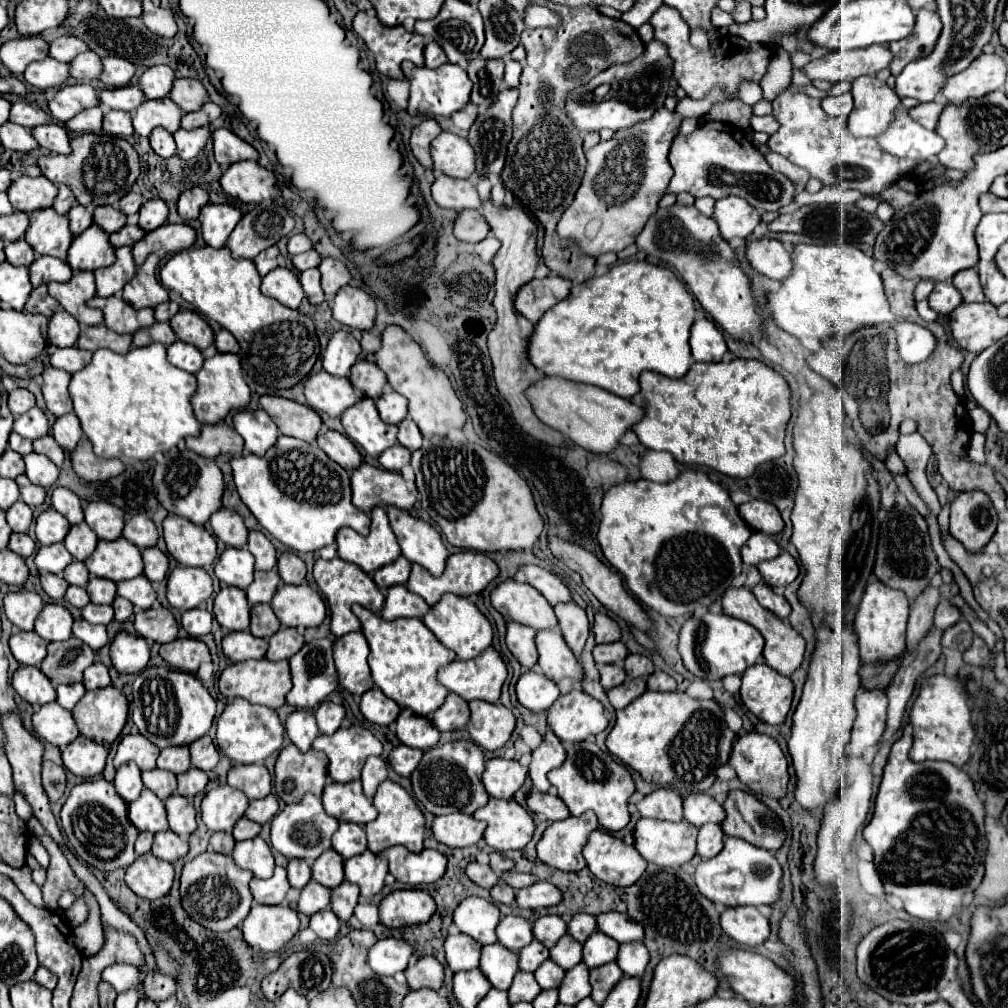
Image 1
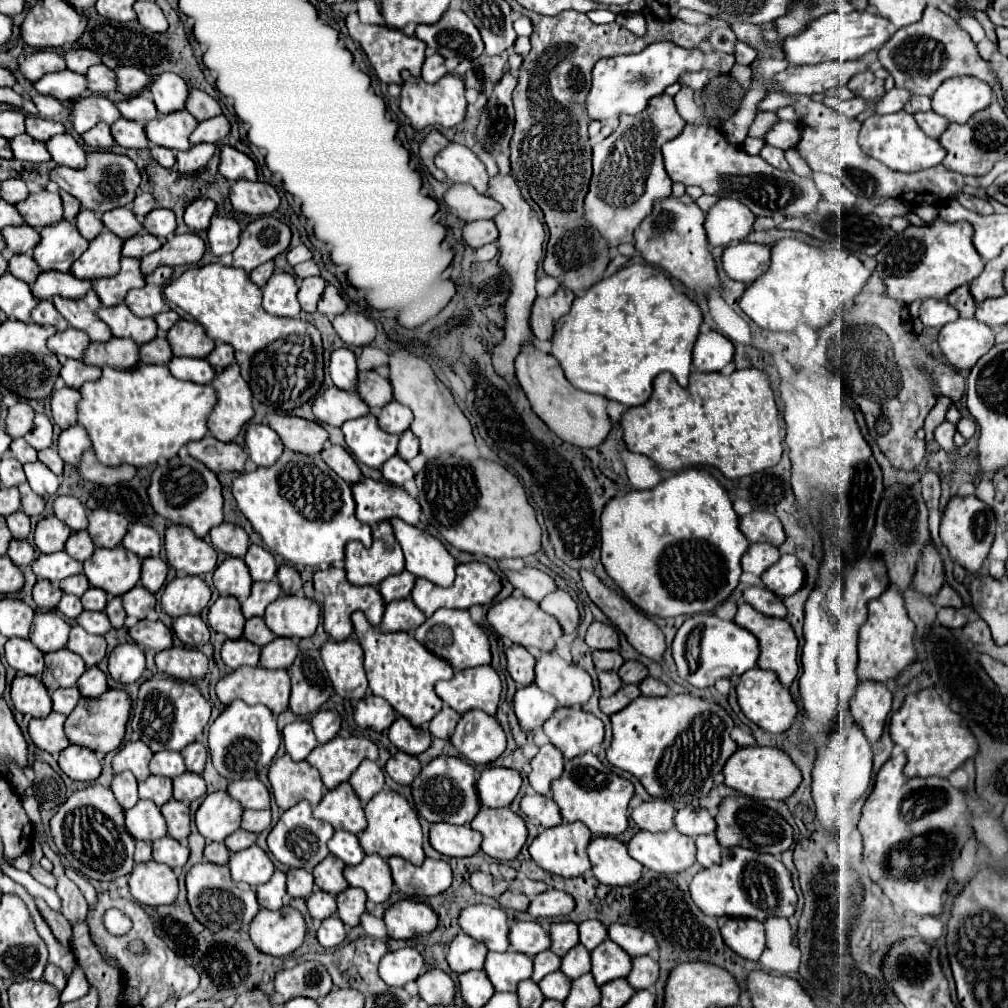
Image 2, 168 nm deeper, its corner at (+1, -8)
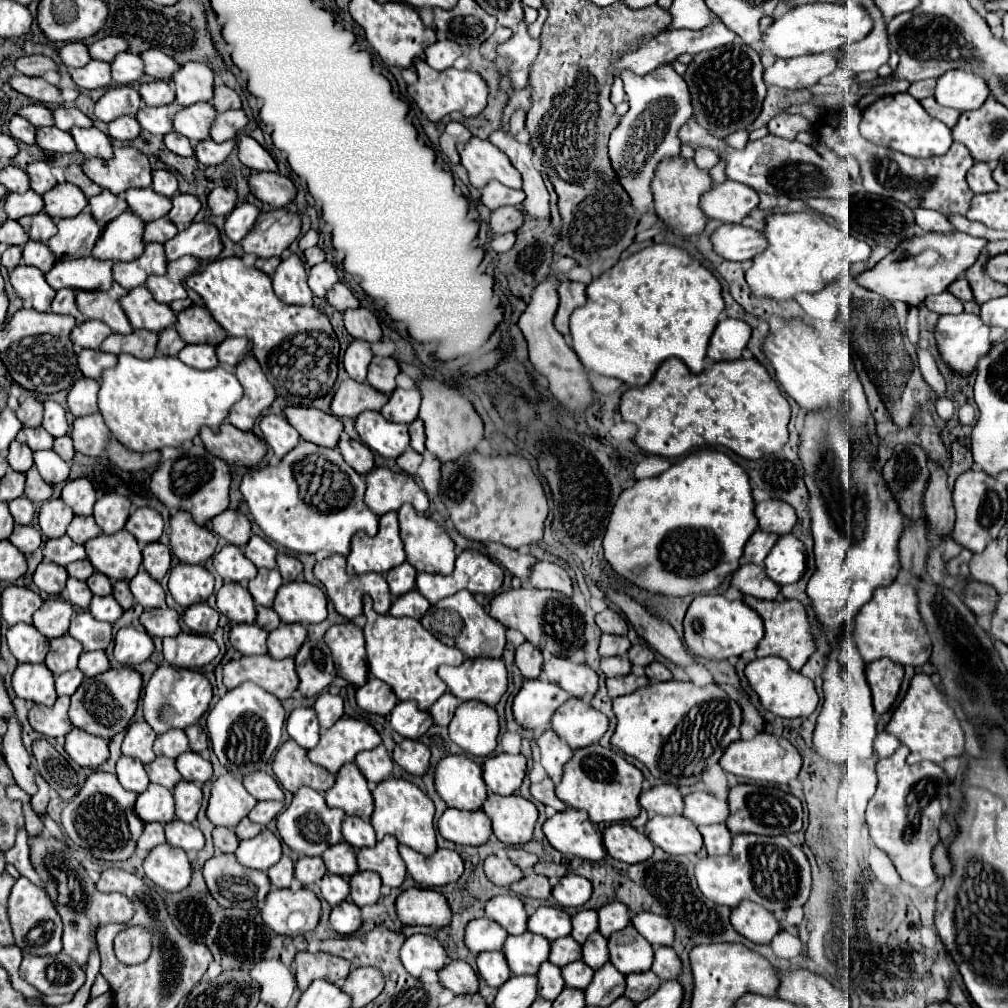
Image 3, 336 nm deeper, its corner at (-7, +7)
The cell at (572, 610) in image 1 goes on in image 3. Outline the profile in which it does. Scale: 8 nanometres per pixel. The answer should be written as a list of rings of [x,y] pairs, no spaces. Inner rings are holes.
[[[535,561],[529,575],[529,585],[535,589],[555,589],[571,597],[573,585],[567,575],[567,571],[555,563],[549,561]]]

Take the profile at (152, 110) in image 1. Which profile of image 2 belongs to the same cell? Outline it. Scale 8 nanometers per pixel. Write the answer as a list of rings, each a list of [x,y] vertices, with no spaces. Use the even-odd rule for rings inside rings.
[[[179,110],[145,122],[145,134],[151,144],[171,150],[187,150],[191,146],[189,134],[195,130],[195,126],[197,120],[187,110]]]

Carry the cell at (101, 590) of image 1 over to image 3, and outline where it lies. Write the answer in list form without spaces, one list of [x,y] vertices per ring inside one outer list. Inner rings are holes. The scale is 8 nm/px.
[[[93,573],[87,579],[87,585],[89,585],[89,589],[91,589],[93,595],[111,595],[111,591],[113,591],[111,581],[103,573]]]

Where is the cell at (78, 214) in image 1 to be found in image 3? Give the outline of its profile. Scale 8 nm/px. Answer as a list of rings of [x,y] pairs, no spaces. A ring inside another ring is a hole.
[[[105,189],[103,193],[99,193],[97,197],[89,199],[89,207],[93,217],[101,223],[107,225],[109,221],[113,221],[115,217],[119,217],[129,205],[125,201],[123,195],[113,195],[109,189]]]

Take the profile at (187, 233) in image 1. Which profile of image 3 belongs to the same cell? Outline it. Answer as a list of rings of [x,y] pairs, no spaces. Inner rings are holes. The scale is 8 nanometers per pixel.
[[[191,223],[185,231],[165,243],[169,261],[191,255],[199,261],[215,261],[223,251],[219,229],[211,223]]]

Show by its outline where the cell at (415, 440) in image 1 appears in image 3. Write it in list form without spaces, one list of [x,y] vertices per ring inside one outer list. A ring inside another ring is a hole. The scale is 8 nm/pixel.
[[[415,419],[409,425],[409,435],[411,435],[411,447],[417,453],[423,453],[425,451],[425,431],[423,431],[423,421],[421,419]]]

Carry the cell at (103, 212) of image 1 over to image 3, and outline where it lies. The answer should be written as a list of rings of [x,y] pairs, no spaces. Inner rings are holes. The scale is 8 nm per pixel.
[[[151,187],[147,189],[129,189],[125,193],[125,201],[129,203],[129,209],[139,215],[145,223],[161,219],[171,209],[171,199],[155,193]]]

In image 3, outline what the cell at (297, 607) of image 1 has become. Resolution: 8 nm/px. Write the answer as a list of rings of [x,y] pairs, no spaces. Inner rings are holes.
[[[293,581],[279,587],[273,609],[283,623],[321,623],[327,617],[327,597],[317,585]]]

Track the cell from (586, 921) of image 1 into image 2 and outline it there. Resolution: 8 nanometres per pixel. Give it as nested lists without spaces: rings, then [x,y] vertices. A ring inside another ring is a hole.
[[[585,920],[579,924],[579,942],[591,952],[607,938],[607,928],[599,920]]]

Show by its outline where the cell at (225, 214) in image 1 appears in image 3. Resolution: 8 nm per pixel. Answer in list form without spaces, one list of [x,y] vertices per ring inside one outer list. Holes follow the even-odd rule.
[[[251,203],[237,205],[229,213],[229,217],[225,221],[225,233],[227,233],[227,237],[231,241],[235,241],[235,243],[241,241],[253,229],[253,225],[257,221],[257,215],[259,215],[259,209],[255,205],[251,205]]]

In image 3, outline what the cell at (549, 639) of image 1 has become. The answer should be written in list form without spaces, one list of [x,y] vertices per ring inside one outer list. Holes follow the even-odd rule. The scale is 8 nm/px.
[[[551,657],[549,661],[545,661],[543,677],[579,699],[595,695],[599,683],[599,677],[593,669],[561,657]]]

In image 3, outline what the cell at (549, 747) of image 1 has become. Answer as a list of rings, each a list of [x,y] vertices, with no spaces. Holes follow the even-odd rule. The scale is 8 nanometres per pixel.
[[[551,729],[545,731],[537,739],[537,745],[539,745],[539,751],[541,751],[539,763],[543,765],[547,775],[553,779],[553,783],[559,785],[561,775],[563,775],[563,765],[573,757],[571,747],[563,739],[559,739],[557,733],[553,733]]]

